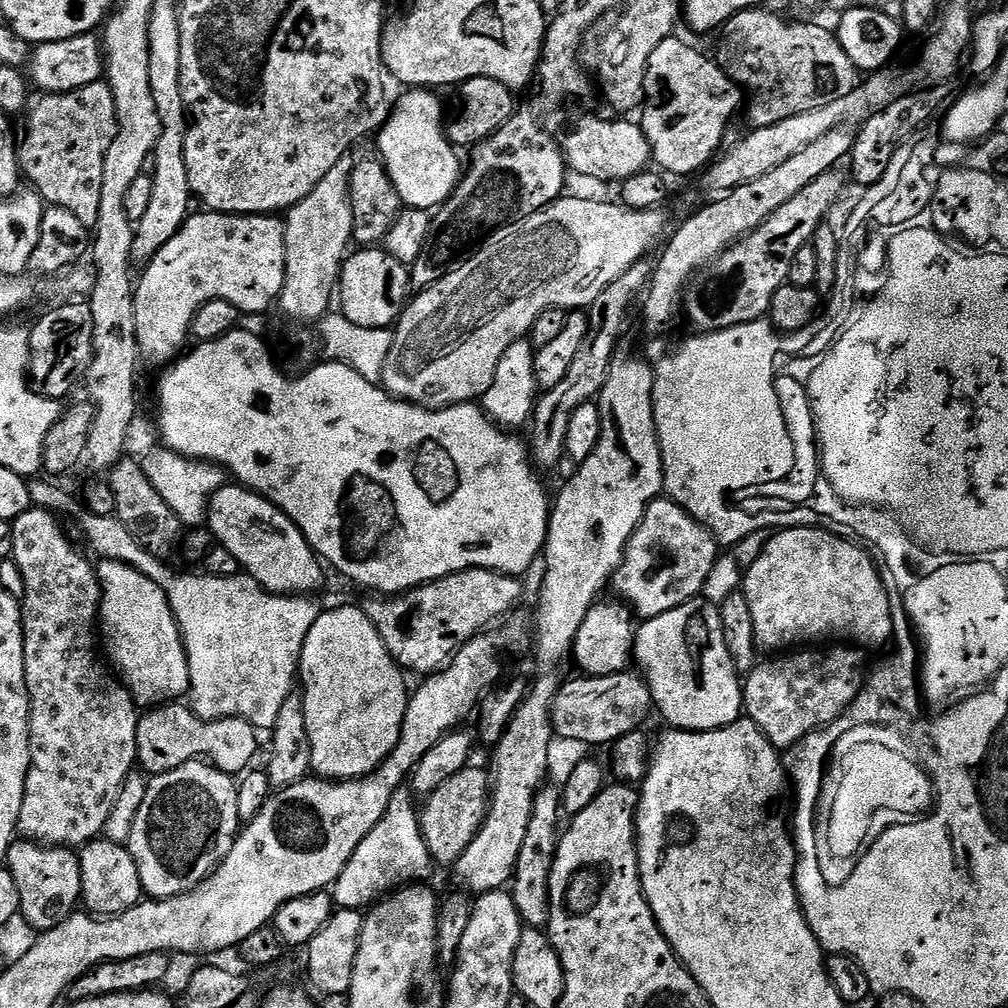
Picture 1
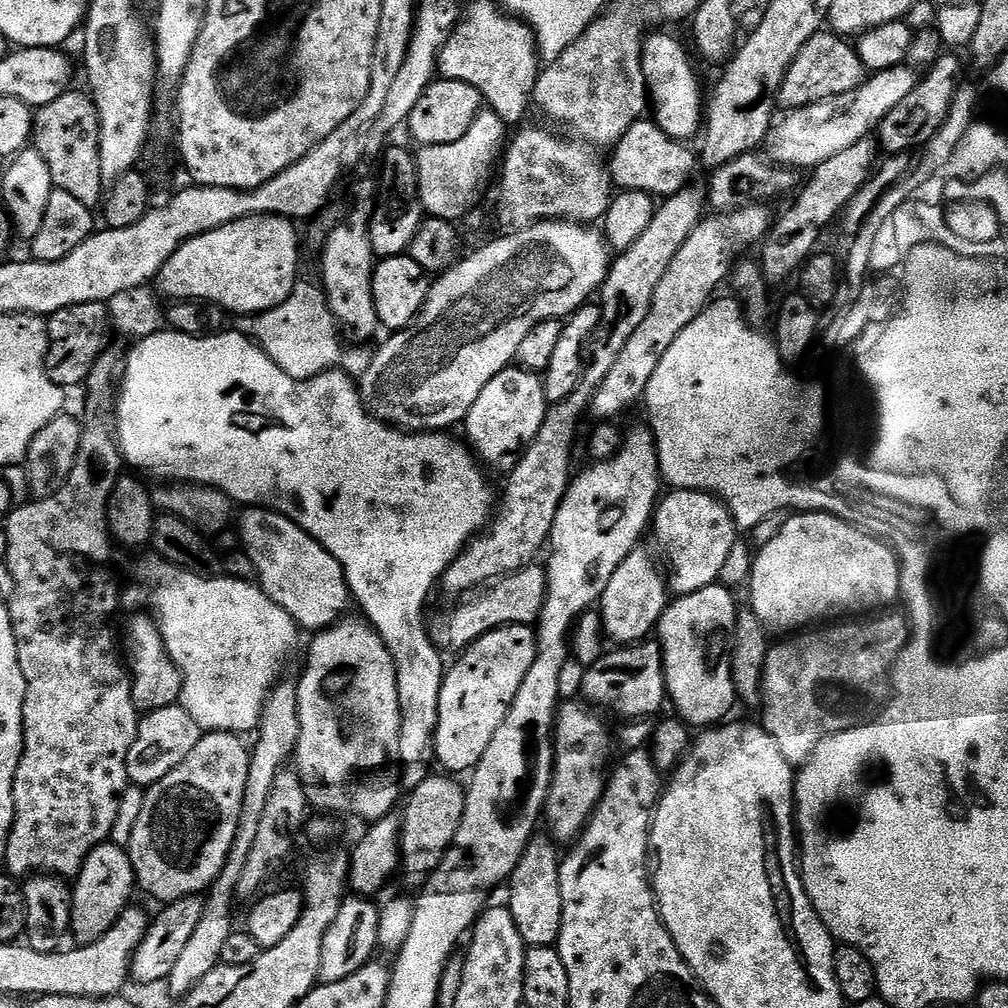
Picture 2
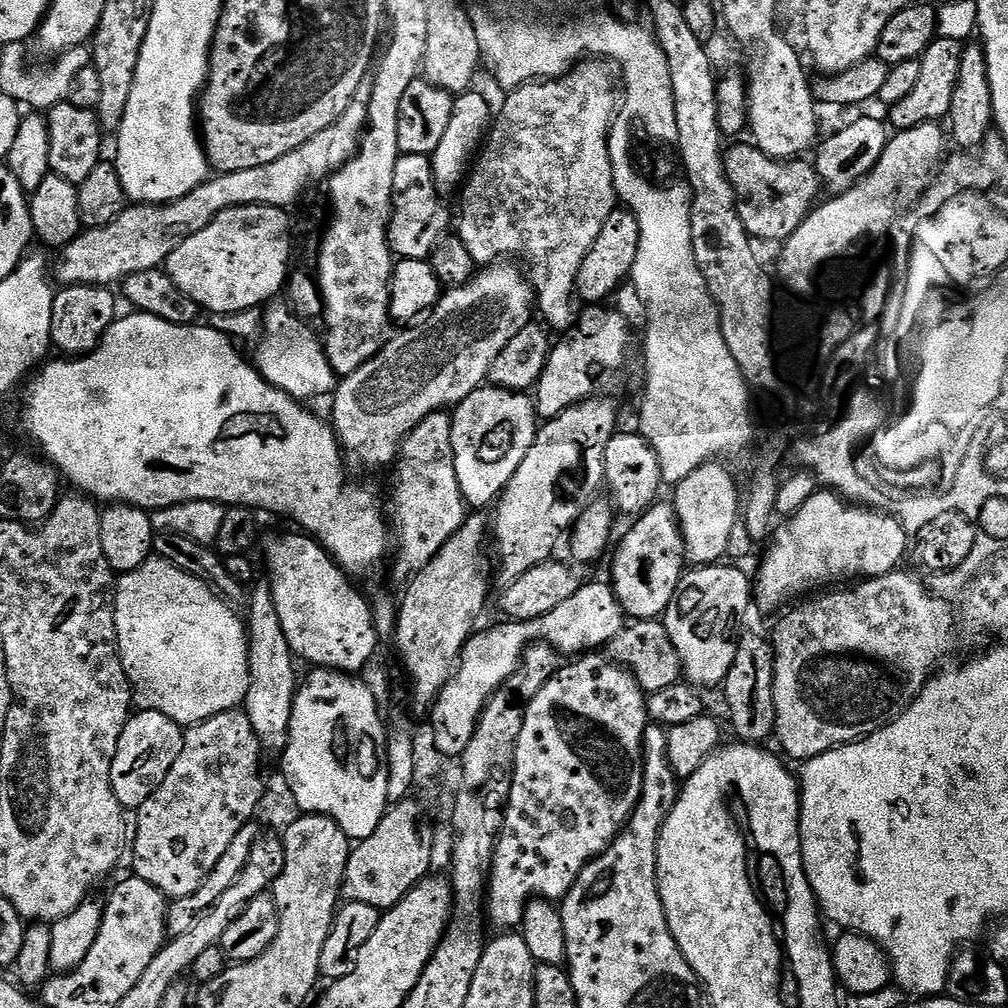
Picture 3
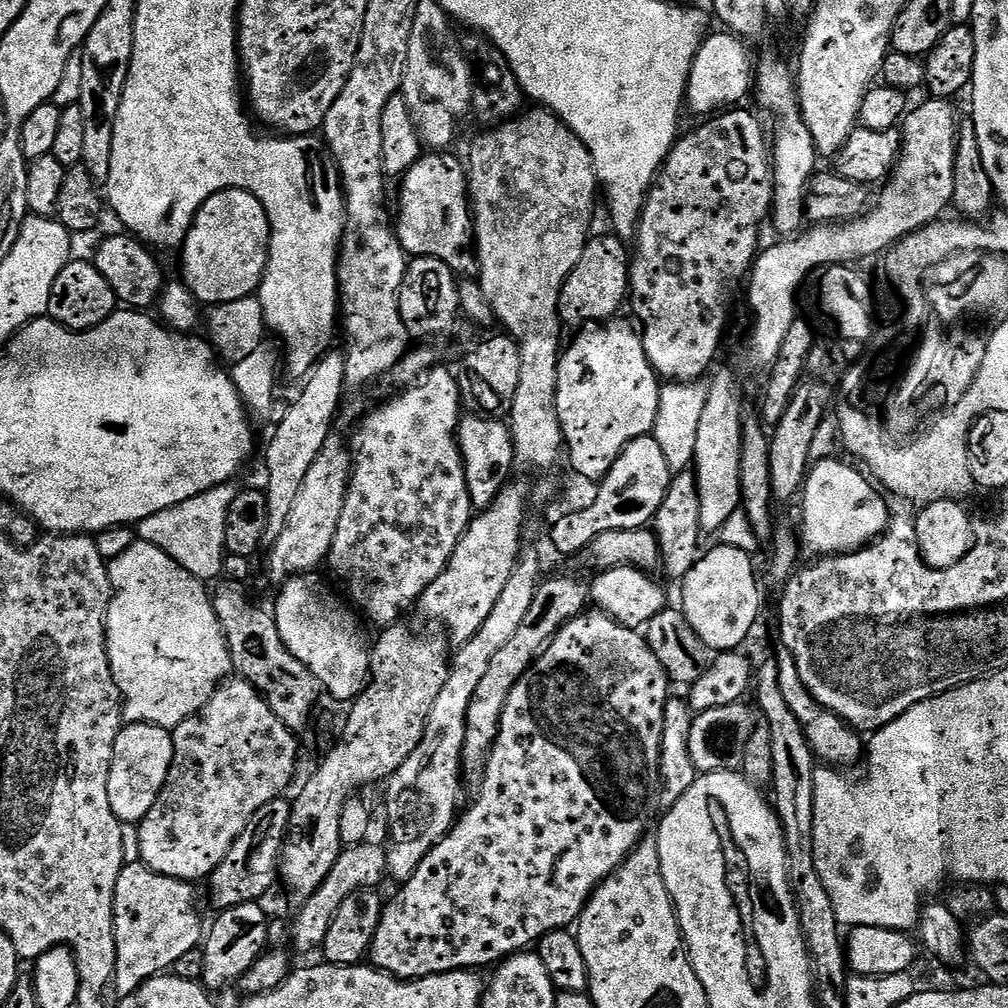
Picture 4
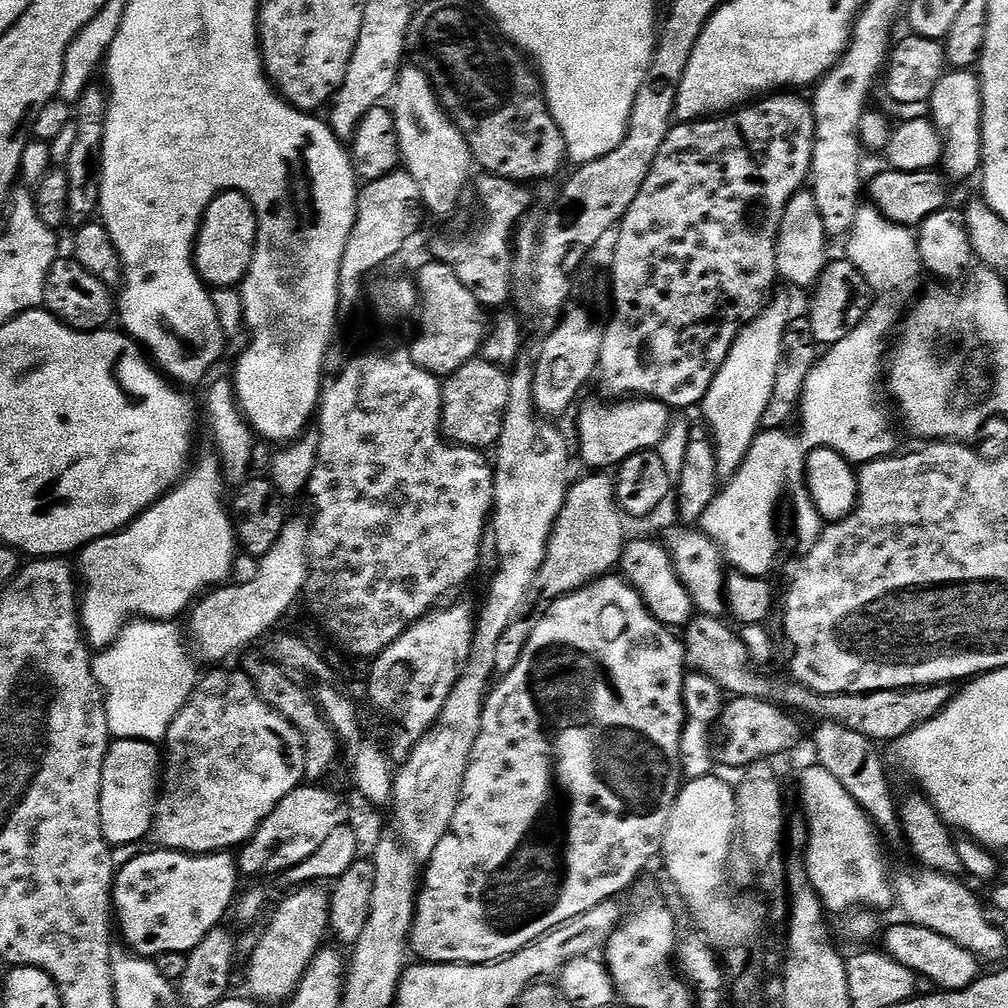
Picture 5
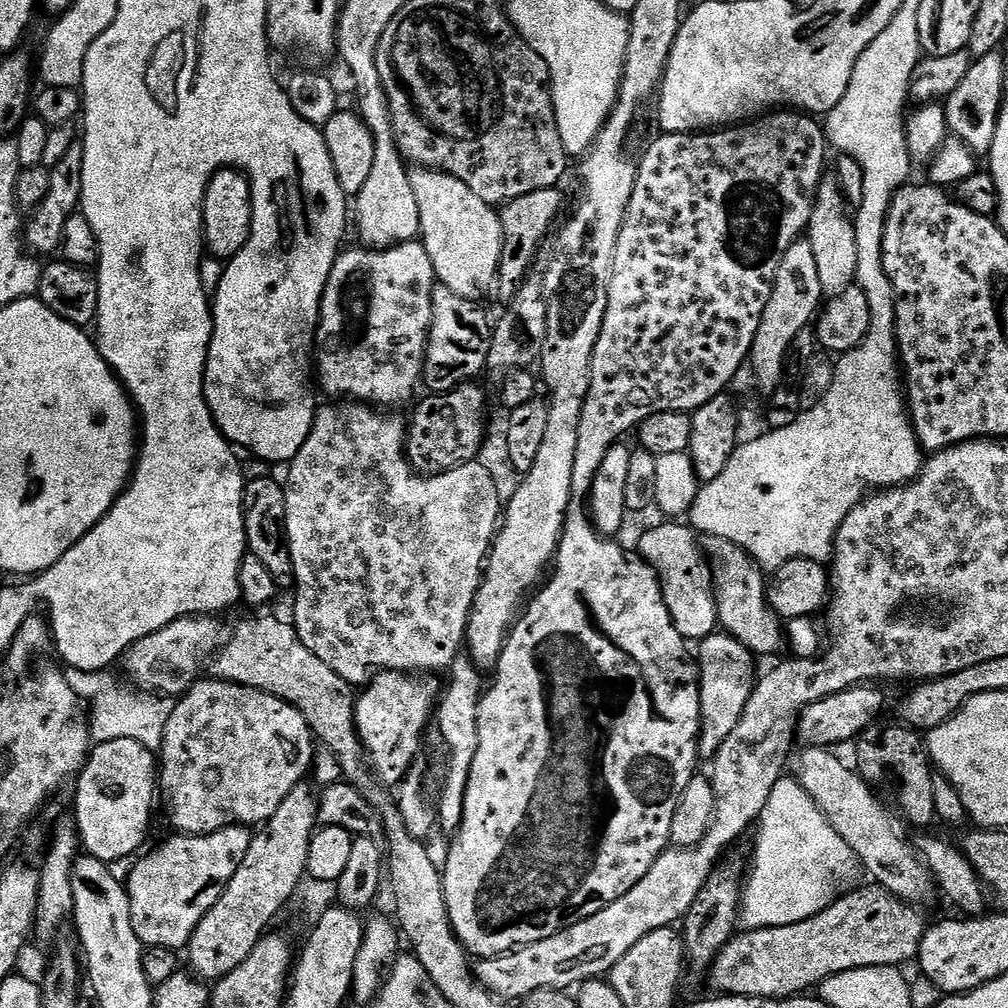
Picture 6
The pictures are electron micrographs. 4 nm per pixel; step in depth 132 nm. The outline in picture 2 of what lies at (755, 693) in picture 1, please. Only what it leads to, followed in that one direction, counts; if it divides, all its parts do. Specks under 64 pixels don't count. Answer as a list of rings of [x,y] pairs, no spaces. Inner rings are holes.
[[[896,610],[853,620],[856,620],[853,624],[804,630],[793,635],[796,636],[793,640],[784,640],[781,644],[773,643],[769,647],[764,681],[760,687],[762,709],[764,708],[762,727],[770,734],[770,738],[774,738],[774,742],[778,742],[778,750],[782,750],[786,762],[793,766],[804,765],[818,742],[822,742],[822,738],[856,728],[873,719],[890,699],[892,670],[896,667],[900,652],[909,642],[910,621],[907,615],[900,613],[899,616]]]

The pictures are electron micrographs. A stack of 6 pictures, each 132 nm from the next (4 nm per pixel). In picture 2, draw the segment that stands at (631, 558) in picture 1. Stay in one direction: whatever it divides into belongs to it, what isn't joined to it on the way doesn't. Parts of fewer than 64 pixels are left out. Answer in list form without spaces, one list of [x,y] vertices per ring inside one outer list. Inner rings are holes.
[[[672,490],[669,496],[655,505],[654,515],[650,521],[650,536],[656,539],[658,567],[665,585],[673,597],[689,596],[691,592],[702,590],[706,586],[717,583],[722,574],[722,565],[730,554],[730,546],[738,542],[738,529],[729,515],[728,509],[708,492],[685,492]]]

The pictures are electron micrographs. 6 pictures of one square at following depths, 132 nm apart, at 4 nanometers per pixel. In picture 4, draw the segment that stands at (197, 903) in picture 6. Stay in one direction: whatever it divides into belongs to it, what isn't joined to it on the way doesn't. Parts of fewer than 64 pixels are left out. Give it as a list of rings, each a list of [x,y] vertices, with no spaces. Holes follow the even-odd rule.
[[[142,862],[125,863],[124,869],[118,874],[118,882],[114,886],[114,930],[116,931],[116,978],[114,981],[114,992],[120,996],[128,996],[139,993],[140,988],[147,980],[153,980],[156,976],[167,973],[174,966],[174,962],[178,962],[178,958],[182,958],[182,954],[187,954],[189,950],[198,947],[202,940],[202,928],[200,932],[200,908],[196,905],[196,892],[191,883],[187,880],[179,880],[178,878],[170,878],[158,874],[154,870],[150,870]]]

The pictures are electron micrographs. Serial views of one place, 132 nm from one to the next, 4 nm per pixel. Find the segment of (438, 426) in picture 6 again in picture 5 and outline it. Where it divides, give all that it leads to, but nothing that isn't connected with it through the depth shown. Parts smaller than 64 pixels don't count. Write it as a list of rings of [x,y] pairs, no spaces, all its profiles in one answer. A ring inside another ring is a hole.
[[[482,358],[466,362],[442,384],[440,431],[445,440],[462,448],[491,449],[500,441],[504,411],[510,398],[509,373]]]

